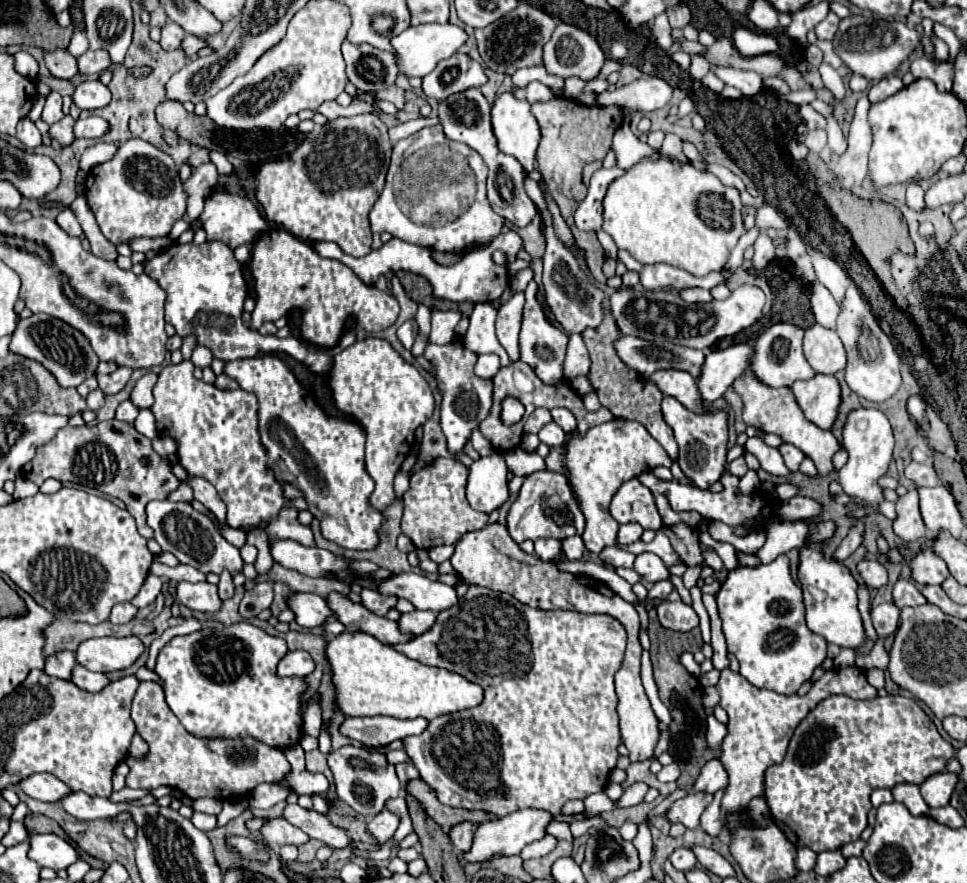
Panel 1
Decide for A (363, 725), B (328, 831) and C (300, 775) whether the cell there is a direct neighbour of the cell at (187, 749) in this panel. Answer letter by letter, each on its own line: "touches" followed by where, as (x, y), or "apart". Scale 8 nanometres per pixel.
A: apart
B: apart
C: touches (289, 765)

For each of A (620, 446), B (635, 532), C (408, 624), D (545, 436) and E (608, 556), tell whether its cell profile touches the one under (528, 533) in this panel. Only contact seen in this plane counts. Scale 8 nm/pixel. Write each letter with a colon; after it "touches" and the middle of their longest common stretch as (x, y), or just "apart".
A: touches (572, 494)
B: apart
C: apart
D: apart
E: apart

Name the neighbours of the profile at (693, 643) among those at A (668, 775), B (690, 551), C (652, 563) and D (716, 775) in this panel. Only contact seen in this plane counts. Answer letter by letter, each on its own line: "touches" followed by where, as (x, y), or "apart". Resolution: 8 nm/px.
A: touches (679, 769)
B: apart
C: apart
D: touches (700, 770)

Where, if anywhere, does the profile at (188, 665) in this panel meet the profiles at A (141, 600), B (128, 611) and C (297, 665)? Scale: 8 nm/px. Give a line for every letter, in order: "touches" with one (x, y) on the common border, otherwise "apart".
A: apart
B: apart
C: touches (285, 676)

